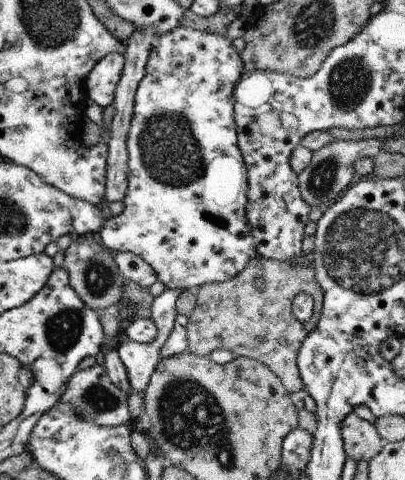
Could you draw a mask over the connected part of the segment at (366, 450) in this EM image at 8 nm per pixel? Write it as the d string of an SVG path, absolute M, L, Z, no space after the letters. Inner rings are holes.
M352 412L342 423L342 437L345 441L347 458L355 462L369 462L378 455L385 443L378 435L378 429Z

